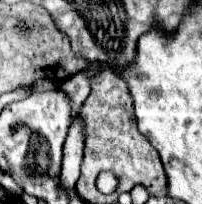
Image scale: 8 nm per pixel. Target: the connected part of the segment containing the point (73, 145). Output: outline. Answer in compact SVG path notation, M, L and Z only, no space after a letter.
M76 118L64 142L62 168L80 168L80 162L82 162L82 120Z

